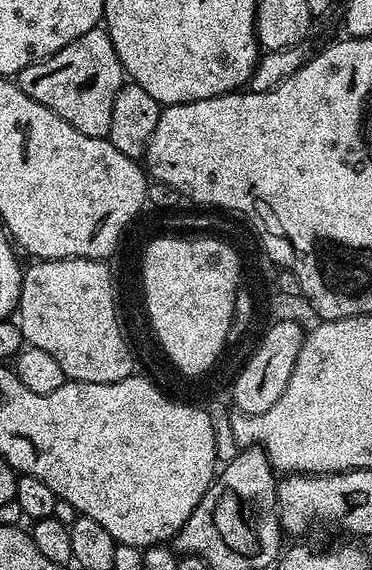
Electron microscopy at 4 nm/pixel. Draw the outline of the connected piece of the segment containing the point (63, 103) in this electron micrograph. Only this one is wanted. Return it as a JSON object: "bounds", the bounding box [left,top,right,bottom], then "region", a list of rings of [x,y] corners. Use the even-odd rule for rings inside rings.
{"bounds":[17,26,124,137],"region":[[[103,26],[81,34],[81,38],[69,42],[69,46],[17,73],[18,86],[29,98],[65,118],[65,122],[81,130],[81,134],[101,137],[106,137],[109,130],[113,98],[117,98],[117,90],[124,82],[123,63]]]}

